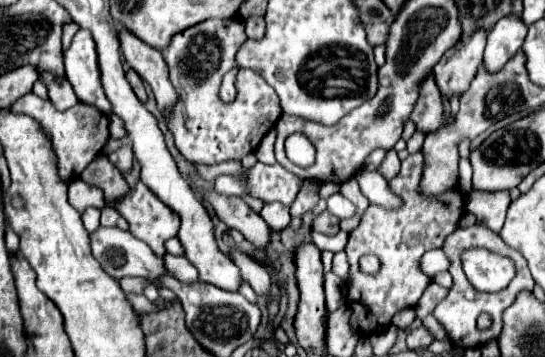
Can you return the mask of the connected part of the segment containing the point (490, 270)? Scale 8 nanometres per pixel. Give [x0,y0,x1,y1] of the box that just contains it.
[462,248,516,292]

